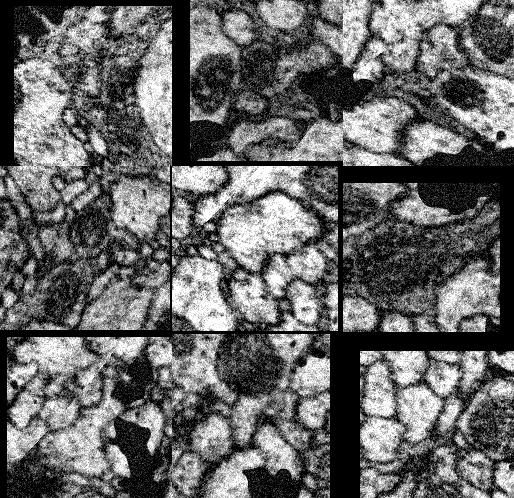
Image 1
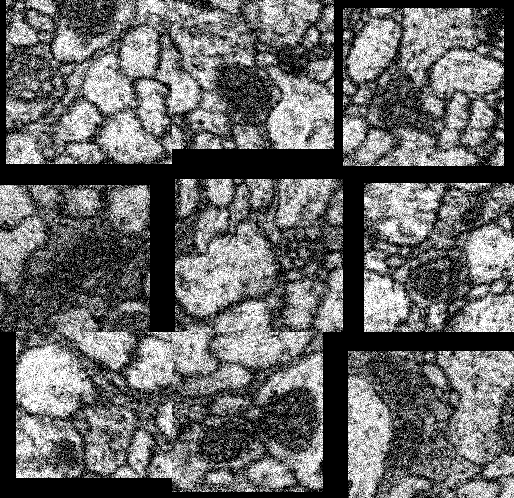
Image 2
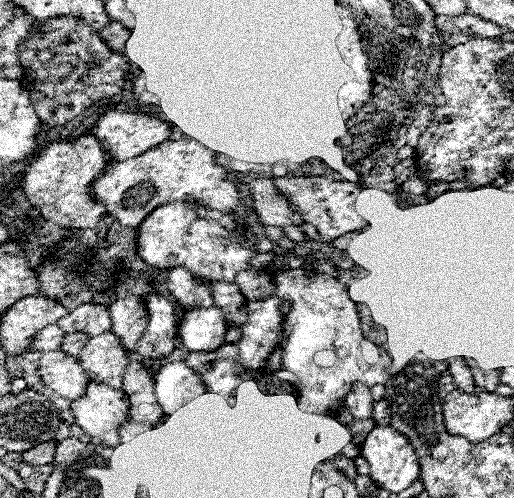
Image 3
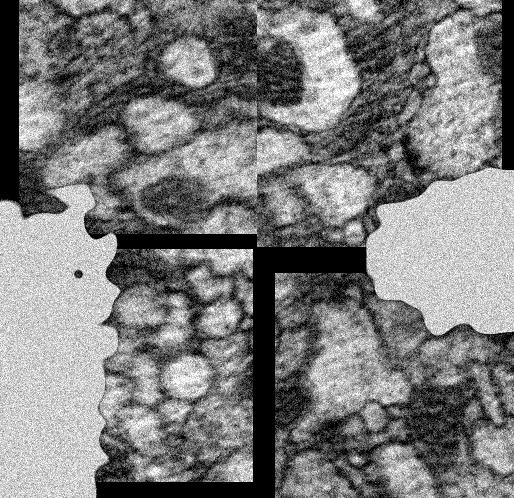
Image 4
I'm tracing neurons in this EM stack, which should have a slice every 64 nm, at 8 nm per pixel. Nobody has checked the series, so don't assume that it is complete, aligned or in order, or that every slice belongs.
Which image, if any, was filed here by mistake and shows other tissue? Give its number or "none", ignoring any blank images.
none

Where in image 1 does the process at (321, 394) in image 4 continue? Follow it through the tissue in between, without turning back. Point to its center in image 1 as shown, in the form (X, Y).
(189, 320)

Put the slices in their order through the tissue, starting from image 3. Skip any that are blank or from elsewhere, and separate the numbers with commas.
3, 4, 2, 1

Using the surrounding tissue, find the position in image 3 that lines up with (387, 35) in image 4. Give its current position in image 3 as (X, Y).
(400, 43)

